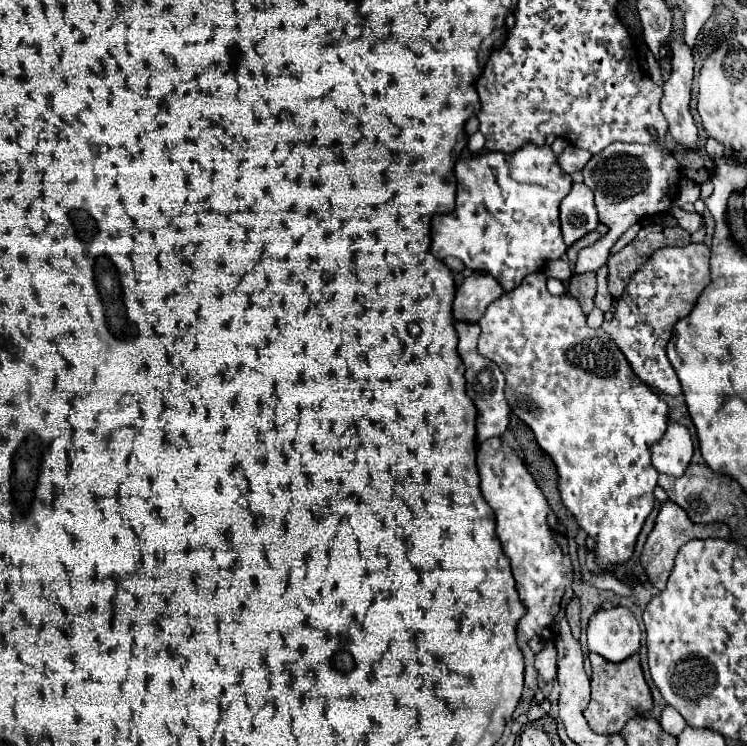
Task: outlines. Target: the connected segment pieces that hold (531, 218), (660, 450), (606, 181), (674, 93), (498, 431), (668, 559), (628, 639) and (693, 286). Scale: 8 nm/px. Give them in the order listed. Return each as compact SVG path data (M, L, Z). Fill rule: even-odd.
M525 145L513 155L485 151L469 159L461 159L455 165L457 177L457 203L451 213L433 215L431 219L431 253L437 259L459 257L465 267L493 275L505 291L515 289L525 275L541 271L549 261L561 259L567 251L559 229L559 205L573 185L571 177L557 167L557 155L551 147Z
M669 423L661 441L651 445L651 463L659 473L679 477L693 455L693 441L685 425Z
M613 143L603 149L585 165L583 169L585 185L595 193L595 205L599 211L599 221L609 227L607 235L599 239L595 245L579 251L579 259L575 263L575 273L597 271L609 261L611 247L617 239L639 219L647 215L657 215L667 211L673 205L677 187L679 187L679 163L677 159L657 147L657 145L629 145L629 143Z
M671 7L673 13L673 27L671 27L671 37L669 37L669 49L671 49L671 77L663 85L663 99L661 99L661 111L669 123L669 133L673 135L675 141L683 143L685 147L691 147L697 141L697 127L693 123L691 111L689 111L689 101L691 101L691 81L693 81L693 49L685 45L685 39L681 39L683 31L683 15L677 7Z
M457 321L455 323L455 331L459 335L459 355L465 363L465 379L467 379L467 395L473 399L479 415L477 415L477 443L483 443L489 437L501 437L509 425L509 413L511 407L503 395L505 389L505 377L501 373L501 369L497 367L497 363L493 363L491 359L485 359L483 355L479 355L477 351L477 341L481 335L481 329L477 323L465 323L465 321Z
M665 501L661 505L661 511L655 519L655 527L653 531L649 533L647 541L645 541L645 547L643 547L643 555L641 555L641 567L645 569L649 581L659 589L663 591L665 585L667 585L667 579L671 575L671 569L673 569L673 559L677 557L677 551L681 549L681 545L685 545L687 541L691 539L709 539L709 537L717 537L717 539L731 539L731 531L725 523L713 523L713 525L697 525L693 521L689 521L687 513L677 507L677 503L673 501Z
M613 607L609 611L599 609L599 611L593 613L593 617L589 621L589 627L587 627L587 645L589 645L589 651L599 653L607 661L621 663L629 655L633 655L633 653L639 651L639 643L641 643L641 629L639 629L639 623L637 623L635 615L627 607Z
M691 243L687 247L663 247L655 251L653 259L637 269L625 287L625 293L617 299L613 319L601 325L603 331L629 359L635 375L651 389L667 395L681 393L681 383L667 359L665 347L671 339L675 323L691 313L701 291L709 283L709 247L705 243Z

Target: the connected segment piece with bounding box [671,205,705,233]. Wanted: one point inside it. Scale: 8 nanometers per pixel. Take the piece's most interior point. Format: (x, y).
(690, 222)

